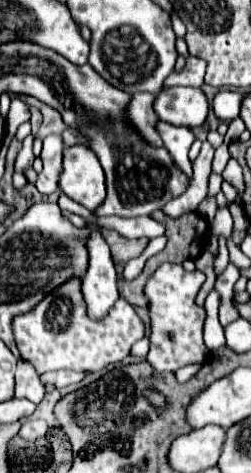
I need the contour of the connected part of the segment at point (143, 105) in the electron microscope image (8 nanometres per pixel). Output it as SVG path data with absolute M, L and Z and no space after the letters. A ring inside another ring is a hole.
M149 92L133 94L129 116L131 116L131 122L143 132L143 136L147 136L147 140L151 140L151 144L163 144L161 136L157 132L159 118L153 110L153 102L155 102L155 94L149 94Z

